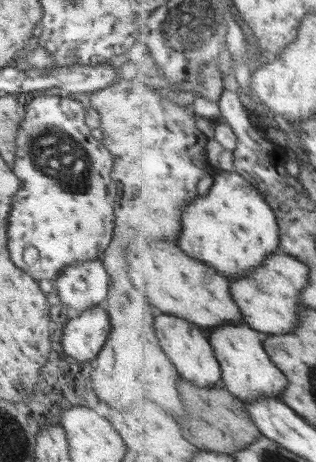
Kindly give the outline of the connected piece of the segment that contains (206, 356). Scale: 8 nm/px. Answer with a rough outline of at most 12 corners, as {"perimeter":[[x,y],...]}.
{"perimeter":[[157,313],[161,347],[182,378],[221,385],[222,369],[205,330]]}

